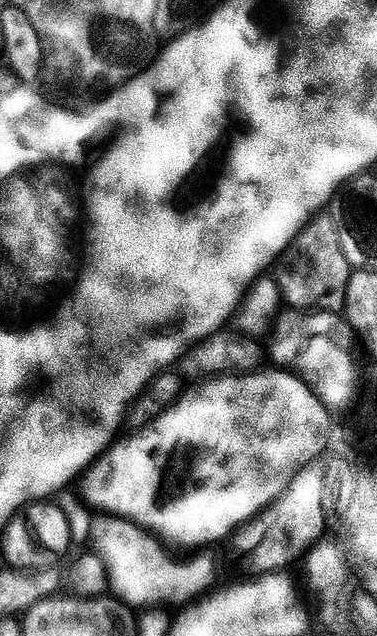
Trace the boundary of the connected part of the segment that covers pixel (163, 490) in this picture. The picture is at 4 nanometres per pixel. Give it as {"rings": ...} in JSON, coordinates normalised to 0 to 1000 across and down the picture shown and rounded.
{"rings":[[[687,579],[671,585],[605,588],[528,599],[523,604],[507,605],[515,608],[507,613],[501,608],[451,643],[432,645],[419,656],[406,657],[377,675],[337,681],[337,689],[316,687],[289,708],[249,722],[239,737],[215,747],[218,777],[228,781],[231,792],[252,796],[260,805],[279,805],[308,814],[332,814],[334,819],[355,822],[451,862],[464,862],[462,858],[546,862],[554,852],[578,852],[586,846],[607,847],[631,829],[676,814],[711,792],[721,792],[737,785],[743,774],[753,774],[753,767],[788,748],[790,741],[820,728],[812,725],[830,717],[844,695],[849,701],[849,676],[844,682],[849,631],[841,621],[780,586],[740,579],[706,580]]]}

